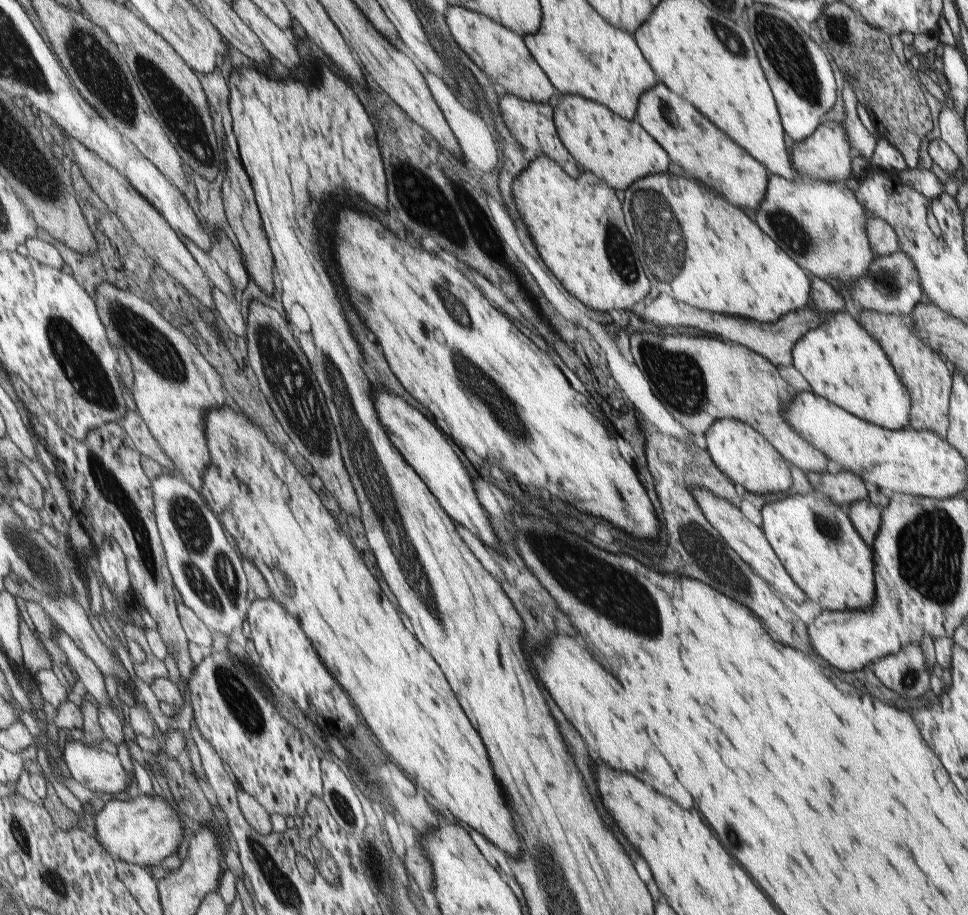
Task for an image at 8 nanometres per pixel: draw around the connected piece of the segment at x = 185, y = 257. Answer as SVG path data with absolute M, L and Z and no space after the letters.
M64 130L66 139L69 141L73 153L75 154L74 160L81 166L82 172L96 189L96 192L102 197L102 200L118 215L124 224L128 224L128 228L140 241L144 248L151 255L159 260L195 297L198 297L207 307L217 308L215 299L215 292L213 282L207 275L207 271L200 264L199 259L195 253L188 248L188 245L183 237L176 232L176 229L170 224L170 221L152 204L151 200L143 195L132 184L128 177L125 177L117 168L114 168L104 157L101 157L97 152L88 148L82 141L79 141L75 136L70 136L67 130Z

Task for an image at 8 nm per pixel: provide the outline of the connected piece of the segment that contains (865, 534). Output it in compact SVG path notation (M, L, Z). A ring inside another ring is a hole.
M869 498L852 503L846 513L851 517L852 526L860 535L860 538L873 549L873 544L880 530L881 509Z

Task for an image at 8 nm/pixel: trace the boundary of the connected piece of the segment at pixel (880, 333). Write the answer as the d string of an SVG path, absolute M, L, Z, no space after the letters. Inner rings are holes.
M861 311L860 324L886 353L895 373L906 387L911 402L908 428L930 431L947 440L950 428L949 408L952 399L952 376L944 360L917 336L915 322L910 315L887 315L876 311Z

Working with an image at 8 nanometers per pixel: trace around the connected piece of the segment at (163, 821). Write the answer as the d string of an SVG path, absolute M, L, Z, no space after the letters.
M141 793L135 800L132 799L127 802L112 800L96 816L97 837L117 860L122 859L133 865L146 868L160 866L160 864L164 864L166 860L170 859L172 855L176 856L183 845L184 838L182 836L184 836L185 826L176 811L180 811L179 806L176 808L170 806L164 798L158 796L149 798Z

